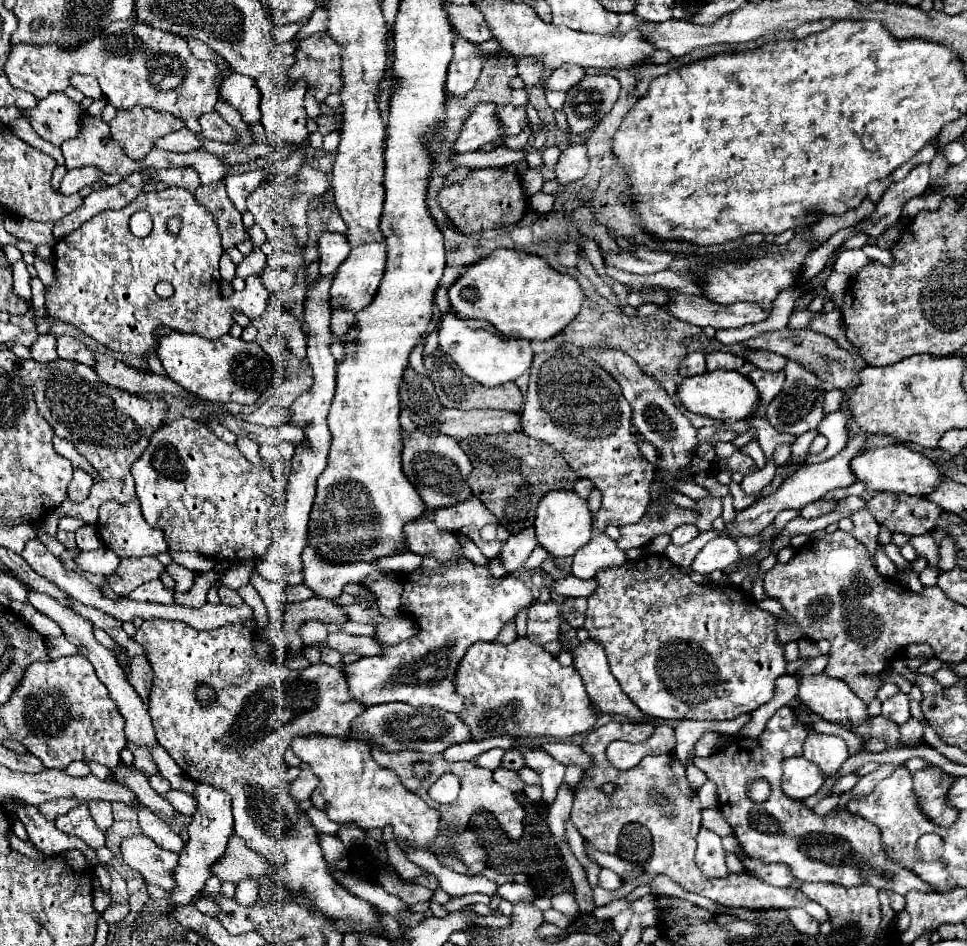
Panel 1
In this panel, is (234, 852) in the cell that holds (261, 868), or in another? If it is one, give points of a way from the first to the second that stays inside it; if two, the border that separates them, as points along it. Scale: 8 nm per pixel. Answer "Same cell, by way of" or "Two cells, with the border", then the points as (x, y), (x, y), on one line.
Same cell, by way of (248, 857)

